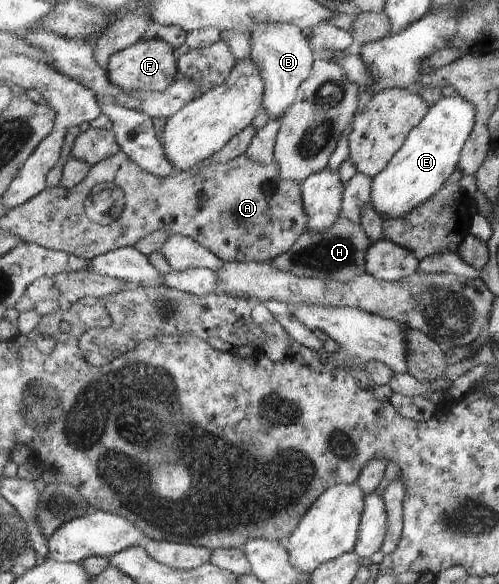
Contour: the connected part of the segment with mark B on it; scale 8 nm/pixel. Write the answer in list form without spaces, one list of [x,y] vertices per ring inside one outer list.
[[[259,24],[250,30],[254,37],[254,51],[251,57],[259,64],[266,80],[266,101],[264,106],[270,120],[281,119],[297,102],[301,87],[313,76],[317,56],[304,29],[292,24]]]

